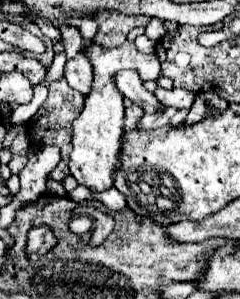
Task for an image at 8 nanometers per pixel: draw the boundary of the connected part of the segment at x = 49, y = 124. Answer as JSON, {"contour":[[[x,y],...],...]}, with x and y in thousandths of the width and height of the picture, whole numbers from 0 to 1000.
{"contour":[[[246,268],[246,274],[221,274],[213,281],[213,301],[204,301],[204,328],[188,334],[179,361],[196,368],[196,381],[146,395],[129,415],[121,415],[121,462],[129,462],[129,488],[163,488],[163,482],[204,482],[204,488],[238,488],[246,508],[254,508],[254,535],[238,548],[238,562],[213,575],[213,595],[221,602],[263,602],[288,589],[288,562],[279,562],[279,542],[288,542],[288,522],[300,505],[300,415],[304,405],[329,388],[329,334],[346,334],[346,314],[296,301],[279,288],[271,268]]]}

